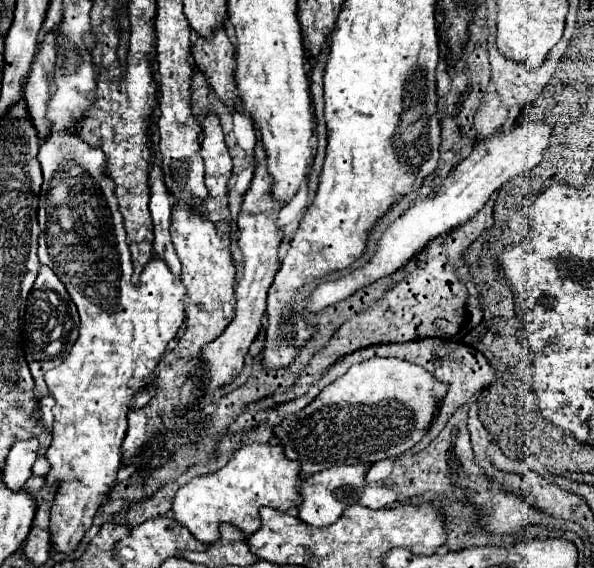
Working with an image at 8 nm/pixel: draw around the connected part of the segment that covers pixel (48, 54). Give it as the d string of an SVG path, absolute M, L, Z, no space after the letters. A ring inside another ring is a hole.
M46 33L44 41L40 43L34 63L30 67L30 73L26 77L26 83L22 87L24 99L28 101L28 109L32 109L32 119L36 121L36 131L40 133L40 139L44 137L44 129L48 129L48 121L44 121L48 97L54 93L52 85L52 65L56 61L56 49L54 49L54 33Z

